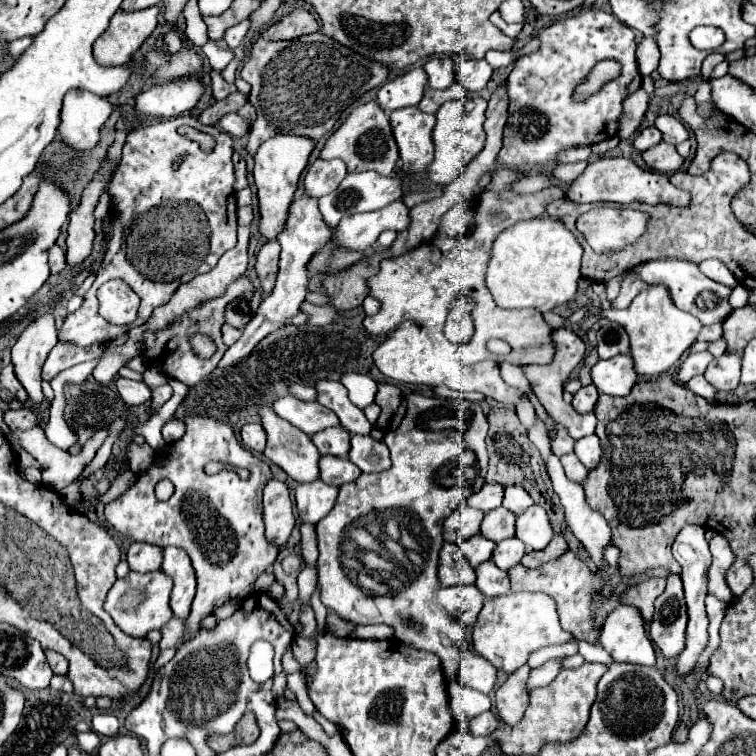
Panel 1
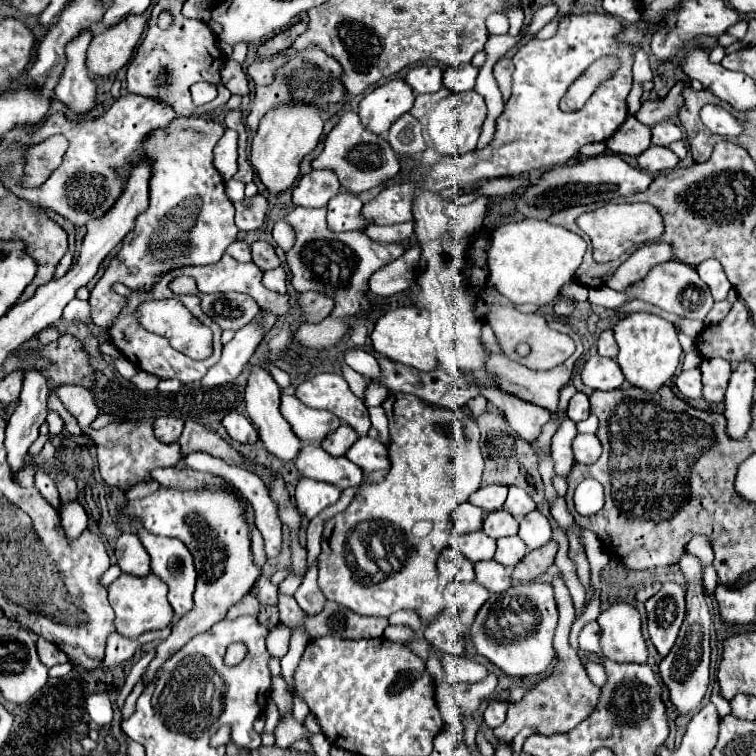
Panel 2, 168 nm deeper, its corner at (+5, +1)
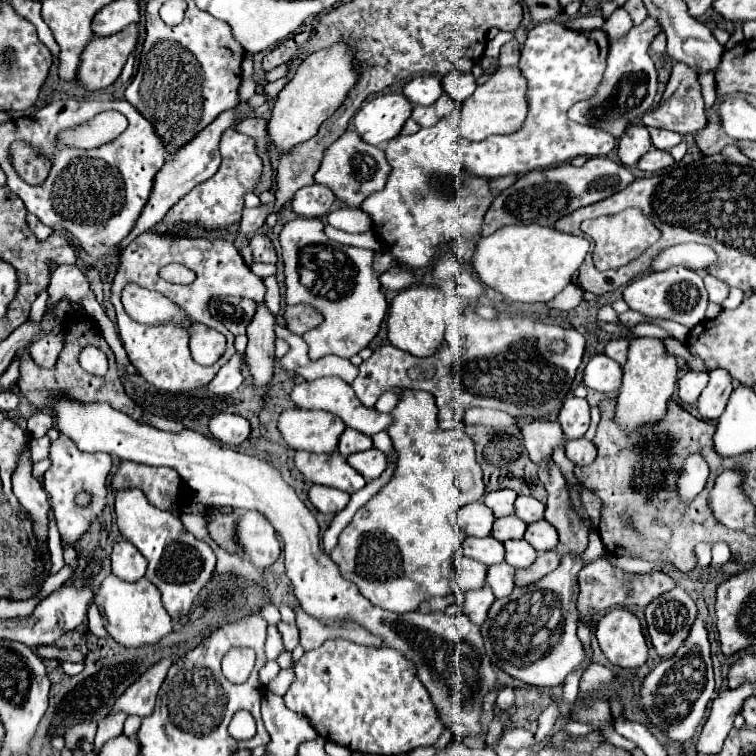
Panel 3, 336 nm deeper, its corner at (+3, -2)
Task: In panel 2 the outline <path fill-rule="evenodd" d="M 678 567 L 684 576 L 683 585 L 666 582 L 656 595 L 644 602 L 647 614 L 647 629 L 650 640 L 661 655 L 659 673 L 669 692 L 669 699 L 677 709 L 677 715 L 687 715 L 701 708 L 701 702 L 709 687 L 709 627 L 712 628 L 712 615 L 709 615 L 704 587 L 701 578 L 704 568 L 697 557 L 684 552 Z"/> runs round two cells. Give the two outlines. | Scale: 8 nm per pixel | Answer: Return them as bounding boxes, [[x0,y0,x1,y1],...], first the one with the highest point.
[[659,552,712,715],[644,582,686,657]]

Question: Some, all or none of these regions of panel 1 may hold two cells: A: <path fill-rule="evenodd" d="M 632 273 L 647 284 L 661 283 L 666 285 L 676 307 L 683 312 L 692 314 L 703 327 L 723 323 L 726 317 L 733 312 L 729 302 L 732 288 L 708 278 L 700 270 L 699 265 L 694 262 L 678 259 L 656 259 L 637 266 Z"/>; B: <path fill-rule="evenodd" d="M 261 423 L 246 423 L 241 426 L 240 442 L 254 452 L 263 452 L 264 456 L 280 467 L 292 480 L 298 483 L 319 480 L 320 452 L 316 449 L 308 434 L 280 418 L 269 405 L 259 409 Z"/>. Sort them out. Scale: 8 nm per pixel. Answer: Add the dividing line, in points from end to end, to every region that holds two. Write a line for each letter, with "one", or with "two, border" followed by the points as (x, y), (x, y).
A: one
B: two, border (261, 423), (266, 435), (263, 451)

